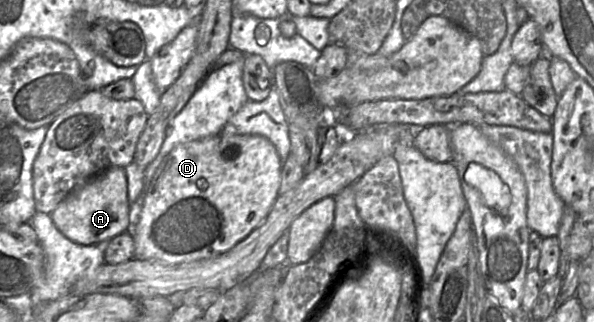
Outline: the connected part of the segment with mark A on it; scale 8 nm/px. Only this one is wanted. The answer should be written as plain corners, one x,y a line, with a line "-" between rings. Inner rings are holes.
111,167
75,188
50,216
56,228
67,239
88,246
125,233
129,226
129,212
125,169

